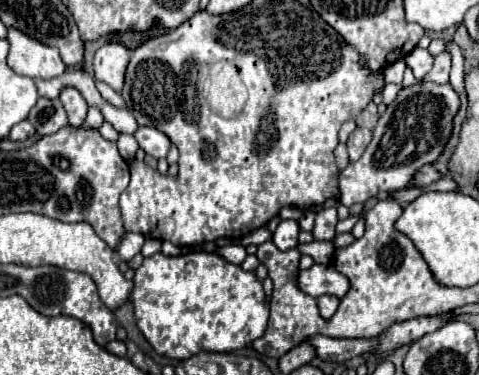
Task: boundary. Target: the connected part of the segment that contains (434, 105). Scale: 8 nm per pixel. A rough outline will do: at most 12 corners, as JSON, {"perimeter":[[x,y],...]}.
{"perimeter":[[399,90],[357,162],[339,174],[347,208],[401,190],[439,158],[459,96]]}

